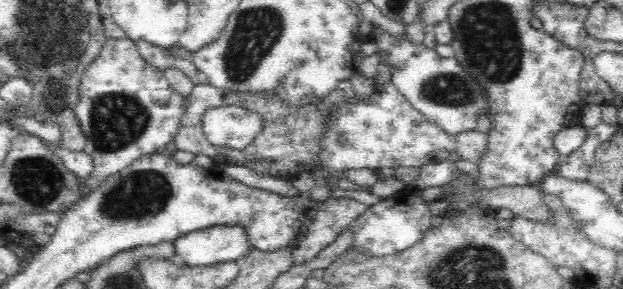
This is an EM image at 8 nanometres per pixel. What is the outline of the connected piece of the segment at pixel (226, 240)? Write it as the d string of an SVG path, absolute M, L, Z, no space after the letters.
M219 224L198 229L175 241L175 258L191 266L239 261L252 247L241 224Z

